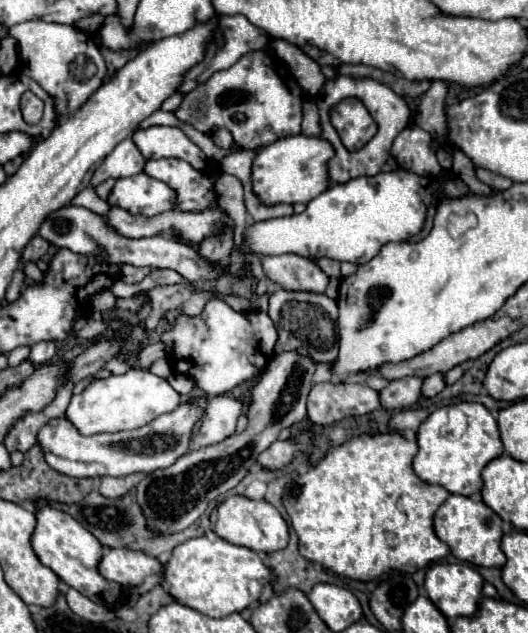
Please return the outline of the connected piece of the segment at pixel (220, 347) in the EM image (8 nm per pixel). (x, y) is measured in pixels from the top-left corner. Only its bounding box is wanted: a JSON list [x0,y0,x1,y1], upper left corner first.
[162,298,276,396]

